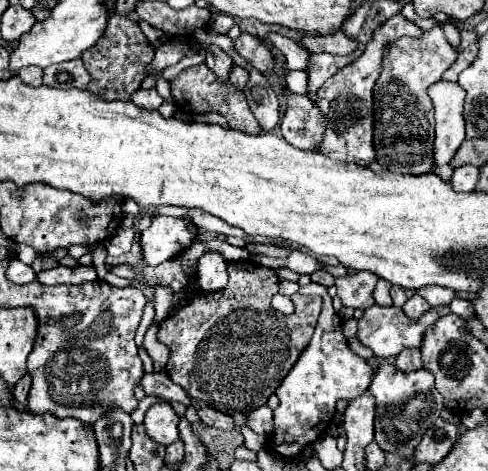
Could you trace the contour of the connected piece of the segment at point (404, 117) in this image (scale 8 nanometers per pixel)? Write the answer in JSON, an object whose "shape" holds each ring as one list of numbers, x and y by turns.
{"shape":[[442,25,422,33,422,37,402,37,388,43,382,53,382,75,374,85,374,147,378,163,390,171,406,175,424,175,432,171,432,141,434,141,434,107,428,97,428,87,442,79,442,73,456,61,458,53,448,43]]}

